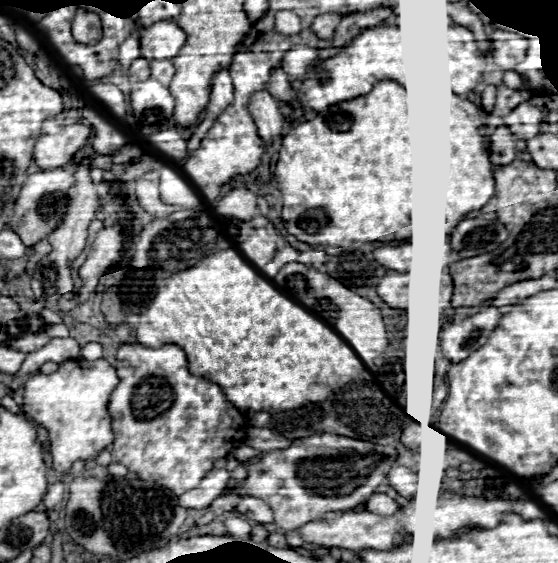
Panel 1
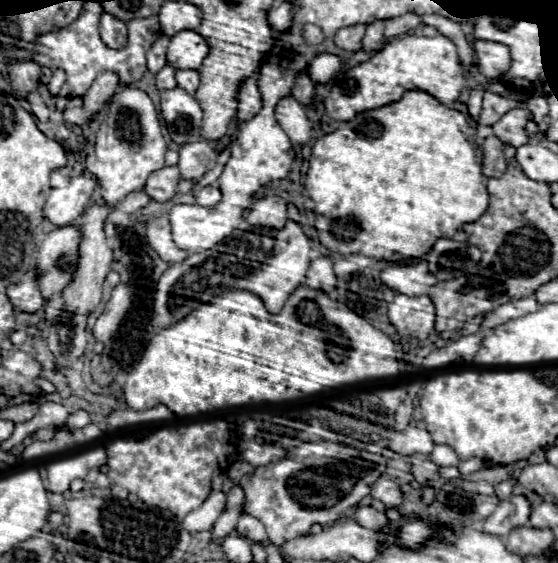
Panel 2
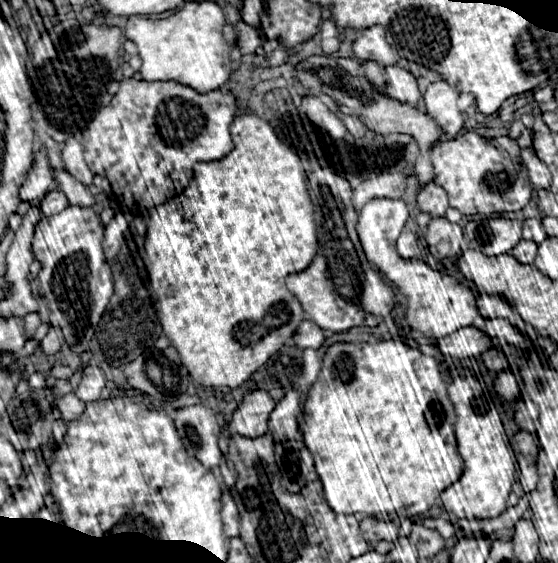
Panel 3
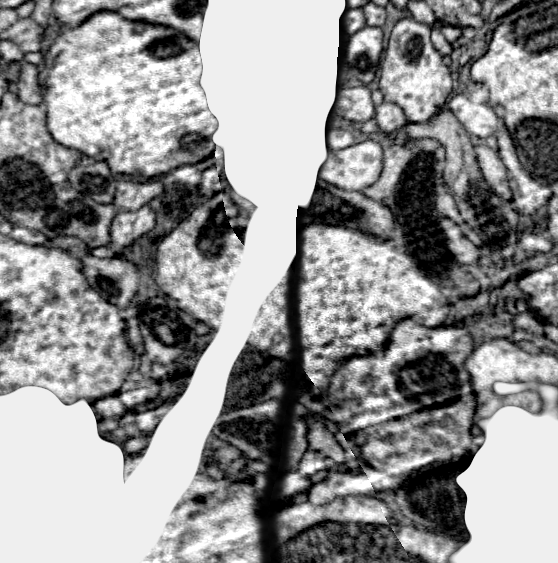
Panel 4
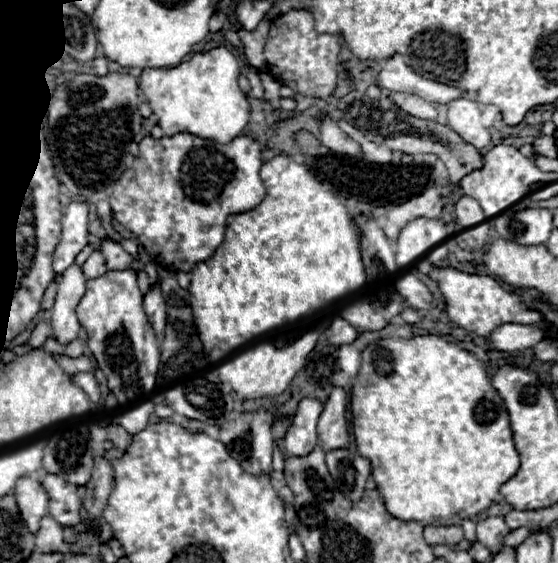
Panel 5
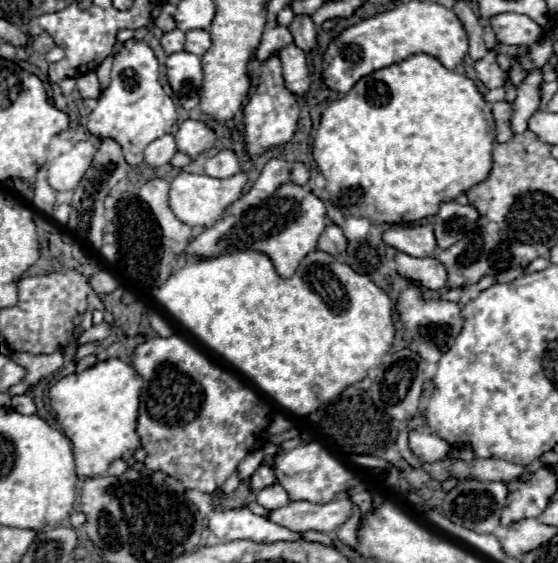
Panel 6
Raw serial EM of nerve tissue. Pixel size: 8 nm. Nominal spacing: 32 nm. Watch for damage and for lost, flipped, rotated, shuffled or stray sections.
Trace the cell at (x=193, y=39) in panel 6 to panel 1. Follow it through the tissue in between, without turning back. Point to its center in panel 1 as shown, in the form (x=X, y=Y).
(x=164, y=72)

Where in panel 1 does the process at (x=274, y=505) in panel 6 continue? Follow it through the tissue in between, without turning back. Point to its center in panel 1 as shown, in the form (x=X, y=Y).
(x=251, y=506)

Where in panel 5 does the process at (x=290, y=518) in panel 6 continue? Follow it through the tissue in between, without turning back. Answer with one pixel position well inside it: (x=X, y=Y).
(x=63, y=324)

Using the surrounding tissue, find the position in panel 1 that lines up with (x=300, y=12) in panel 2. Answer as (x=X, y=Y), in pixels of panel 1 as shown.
(x=278, y=0)

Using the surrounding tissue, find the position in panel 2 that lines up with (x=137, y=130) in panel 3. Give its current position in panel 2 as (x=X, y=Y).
(x=158, y=458)

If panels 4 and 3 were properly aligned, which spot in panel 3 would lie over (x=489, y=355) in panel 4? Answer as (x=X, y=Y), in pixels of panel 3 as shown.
(x=214, y=75)

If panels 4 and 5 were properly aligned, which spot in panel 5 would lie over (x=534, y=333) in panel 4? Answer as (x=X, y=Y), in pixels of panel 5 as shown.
(x=257, y=76)

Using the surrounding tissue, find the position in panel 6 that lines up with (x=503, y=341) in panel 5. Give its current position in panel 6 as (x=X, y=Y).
(x=304, y=86)

